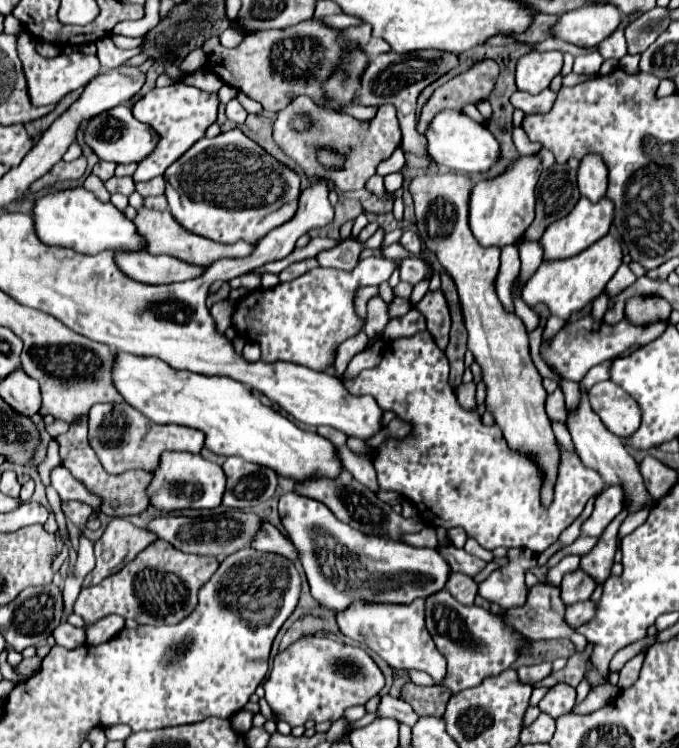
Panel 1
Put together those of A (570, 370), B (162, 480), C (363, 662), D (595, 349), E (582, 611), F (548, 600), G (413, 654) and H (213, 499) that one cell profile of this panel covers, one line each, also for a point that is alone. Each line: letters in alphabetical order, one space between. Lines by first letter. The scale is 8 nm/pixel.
A D
B H
C
E
F
G

